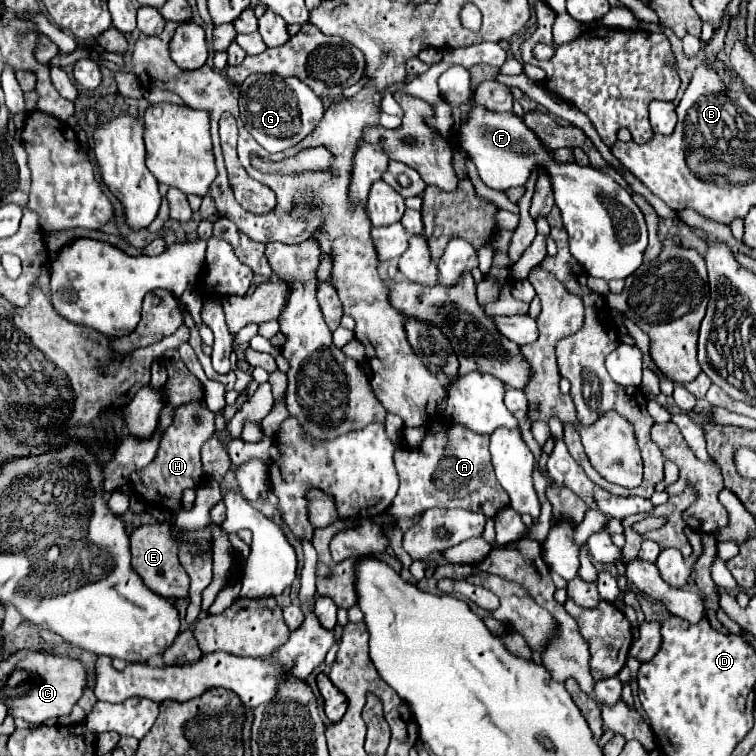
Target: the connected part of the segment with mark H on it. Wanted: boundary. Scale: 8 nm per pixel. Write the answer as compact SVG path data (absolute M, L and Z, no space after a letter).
M190 402L190 404L179 407L175 411L172 426L168 428L168 432L164 432L164 436L160 440L160 448L158 448L152 464L148 464L146 468L132 474L130 482L132 482L134 490L148 504L152 502L156 506L176 510L182 490L198 488L204 480L200 452L203 444L212 438L215 431L215 416L204 404Z

